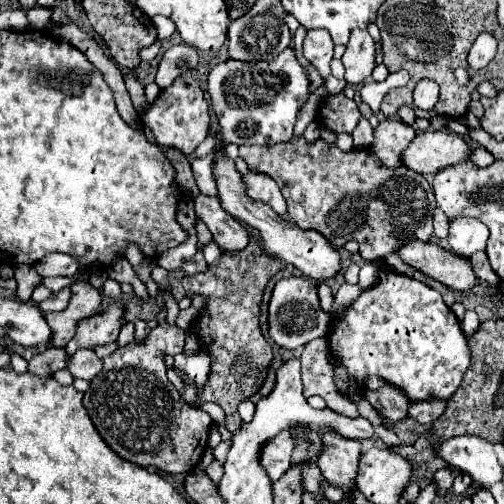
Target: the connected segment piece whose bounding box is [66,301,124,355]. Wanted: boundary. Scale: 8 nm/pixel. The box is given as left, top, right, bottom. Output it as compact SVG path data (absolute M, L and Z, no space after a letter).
M114 301L102 313L82 319L76 327L76 335L68 341L66 351L72 355L76 349L82 349L82 347L92 349L96 345L116 341L120 327L122 327L120 323L122 315L124 315L124 305Z

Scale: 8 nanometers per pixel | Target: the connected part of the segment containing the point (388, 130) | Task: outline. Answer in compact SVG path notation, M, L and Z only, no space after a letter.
M384 119L374 129L374 141L372 151L378 155L378 159L388 167L400 165L400 155L408 147L408 143L414 139L416 131L406 125L400 119Z

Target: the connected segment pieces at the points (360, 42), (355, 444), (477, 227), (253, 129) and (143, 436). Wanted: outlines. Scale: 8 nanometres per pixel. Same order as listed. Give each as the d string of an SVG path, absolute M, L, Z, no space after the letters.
M354 31L346 45L346 51L342 55L342 63L346 69L344 79L350 85L364 83L364 79L368 79L372 69L376 67L374 57L376 57L376 49L374 49L374 41L372 41L370 33Z
M324 429L320 433L322 449L318 455L318 467L328 483L340 485L344 491L354 489L354 475L358 473L360 441L340 437L338 433Z
M468 217L450 219L448 243L454 253L468 257L474 251L486 249L486 241L488 241L488 227L484 223Z
M284 49L274 61L238 63L224 61L216 65L208 75L208 93L212 97L212 109L218 117L220 135L208 137L194 157L204 157L220 145L276 145L292 139L292 129L300 107L308 99L308 75L298 63L294 49Z
M160 321L158 327L152 329L150 337L144 343L140 345L130 343L126 347L116 349L106 359L102 359L104 361L102 371L90 381L90 387L84 393L84 407L96 431L106 441L106 445L118 457L134 465L140 465L144 469L156 467L164 473L188 473L198 465L200 457L206 451L212 417L206 411L190 407L166 377L164 355L178 355L182 353L182 347L184 347L184 331L180 327L168 325L166 321Z

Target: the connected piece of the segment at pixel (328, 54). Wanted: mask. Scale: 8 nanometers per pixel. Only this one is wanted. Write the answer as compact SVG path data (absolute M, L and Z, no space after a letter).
M310 29L304 37L304 57L320 71L322 77L330 75L330 59L332 59L334 43L328 31Z

